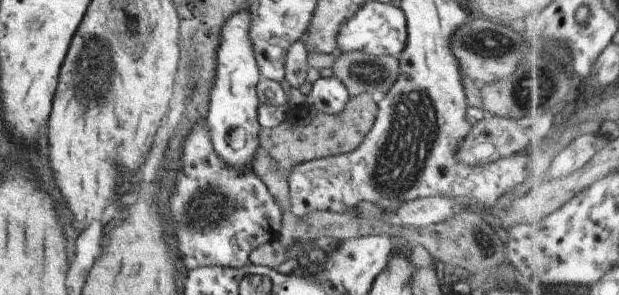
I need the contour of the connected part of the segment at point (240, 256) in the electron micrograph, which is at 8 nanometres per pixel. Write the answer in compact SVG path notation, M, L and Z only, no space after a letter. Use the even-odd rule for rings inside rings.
M205 120L197 121L184 138L180 148L182 157L176 174L175 186L169 198L171 220L175 222L173 232L177 236L179 226L179 256L187 270L197 267L219 265L222 267L244 267L250 260L255 248L265 243L279 240L280 231L284 231L283 209L269 194L265 183L254 173L249 165L242 171L228 165L216 152L210 137L210 128Z

